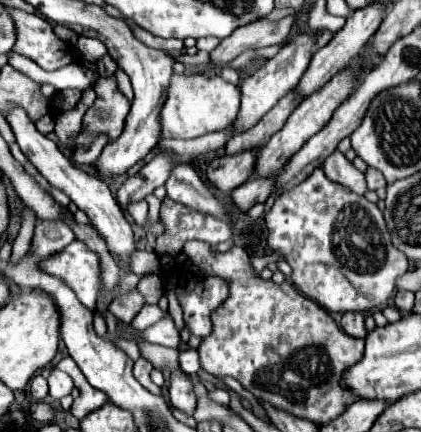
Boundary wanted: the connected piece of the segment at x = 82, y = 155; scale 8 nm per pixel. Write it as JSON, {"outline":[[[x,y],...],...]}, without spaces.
{"outline":[[[101,136],[101,138],[95,138],[93,144],[89,144],[89,146],[75,148],[75,152],[71,154],[71,162],[75,162],[75,164],[95,164],[101,150],[105,148],[105,144],[107,144],[107,138]]]}

